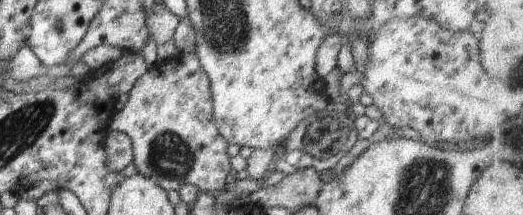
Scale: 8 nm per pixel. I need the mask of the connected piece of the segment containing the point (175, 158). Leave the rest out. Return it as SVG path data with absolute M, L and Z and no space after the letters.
M179 53L174 58L158 60L134 82L134 88L131 88L128 95L122 110L112 116L109 128L131 138L135 156L133 163L138 173L156 182L167 193L179 191L184 185L197 186L202 192L210 194L218 194L228 187L226 178L232 170L231 156L227 152L229 143L220 134L212 117L214 110L210 80L200 66L197 53Z

